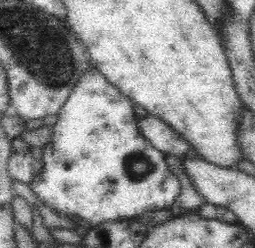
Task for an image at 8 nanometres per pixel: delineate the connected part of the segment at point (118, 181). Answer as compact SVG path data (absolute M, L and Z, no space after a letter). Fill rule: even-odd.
M89 56L88 59L89 67L81 74L75 89L58 111L48 144L41 147L43 167L38 174L34 174L28 185L36 198L50 206L54 212L74 218L88 227L116 222L118 219L139 218L151 210L170 209L180 194L178 177L170 171L164 153L140 133L134 101L109 83L96 63Z

